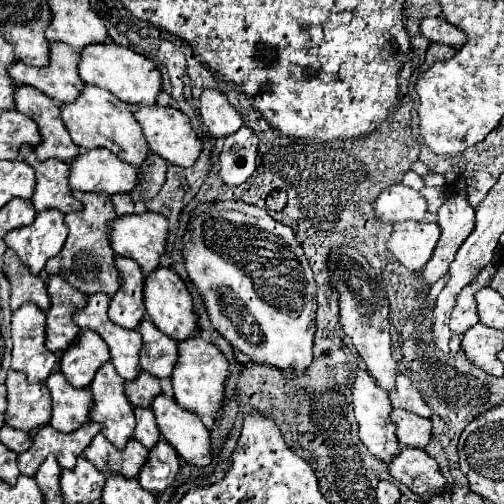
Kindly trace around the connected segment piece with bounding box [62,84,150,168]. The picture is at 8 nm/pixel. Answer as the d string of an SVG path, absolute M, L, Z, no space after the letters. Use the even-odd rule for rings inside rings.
M86 84L80 98L74 104L62 106L62 120L70 130L70 136L80 148L106 148L120 160L140 168L142 162L150 156L150 148L144 140L142 128L134 118L132 106L122 104L112 92L106 92L98 86Z

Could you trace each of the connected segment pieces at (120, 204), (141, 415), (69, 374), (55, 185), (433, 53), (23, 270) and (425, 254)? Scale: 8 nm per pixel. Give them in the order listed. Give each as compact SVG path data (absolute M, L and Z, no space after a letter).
M120 194L120 196L112 196L112 204L116 208L116 212L120 216L126 216L126 214L134 214L134 202L128 194Z
M134 408L136 414L136 430L134 430L134 440L138 440L140 444L144 444L148 450L156 446L156 442L160 440L160 428L156 424L156 418L152 414L152 410L146 408Z
M82 330L78 344L62 354L60 368L74 388L88 388L98 368L110 360L106 342L96 332Z
M22 148L22 158L36 170L36 190L34 190L32 204L38 212L46 208L56 208L68 214L82 208L78 206L78 200L72 196L72 188L68 184L70 166L66 162L56 158L38 162L32 150L28 148Z
M430 44L428 54L426 54L426 62L424 62L422 70L428 70L432 62L440 62L440 60L452 58L454 54L456 54L456 50L454 50L454 48L450 48L450 46L442 46L442 44Z
M8 250L4 254L4 268L6 268L6 278L12 284L10 306L16 310L24 302L34 302L40 310L48 312L50 298L46 292L46 280L40 274L38 276L32 274L28 266L18 260L14 250Z
M398 222L388 240L390 252L400 264L408 270L422 270L426 260L432 258L432 252L440 238L440 226L436 222Z

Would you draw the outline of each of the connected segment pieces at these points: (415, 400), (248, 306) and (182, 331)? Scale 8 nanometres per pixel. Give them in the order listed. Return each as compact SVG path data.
M402 374L398 376L396 390L390 394L390 402L394 408L408 410L408 412L418 414L422 418L432 418L430 406L424 402L420 390L412 384L412 380L408 376L402 376Z
M204 202L192 212L184 244L188 276L204 298L212 326L252 362L278 368L288 378L302 376L314 360L316 282L296 234L288 226L272 220L264 208L256 208L246 202Z
M156 268L148 274L144 284L144 302L150 322L174 340L188 340L198 334L198 314L194 312L192 296L184 284L184 280L170 268Z

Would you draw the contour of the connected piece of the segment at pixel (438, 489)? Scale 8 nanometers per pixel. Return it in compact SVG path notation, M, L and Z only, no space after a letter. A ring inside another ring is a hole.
M402 448L400 456L396 456L388 468L392 478L396 478L400 484L406 484L424 500L446 492L448 482L440 472L438 462L420 448Z

